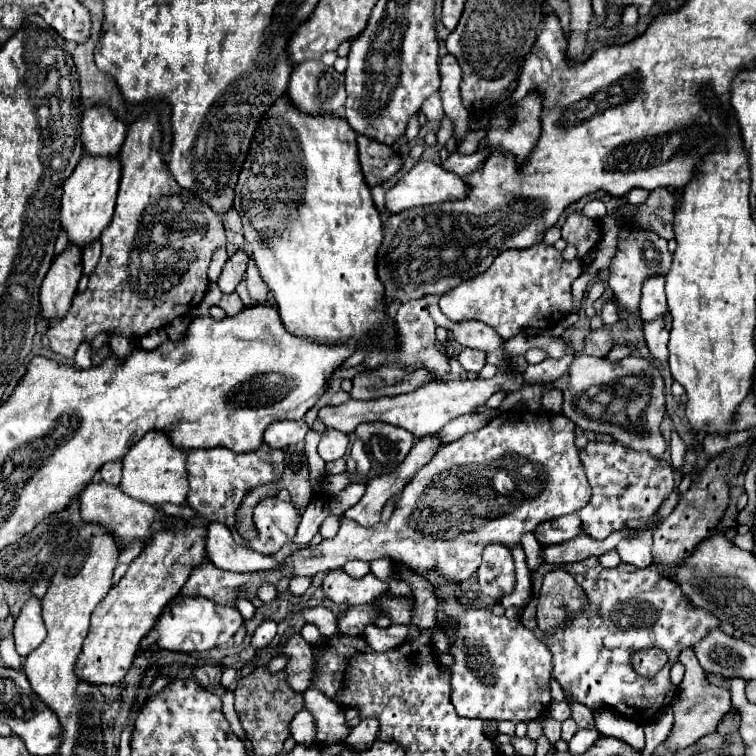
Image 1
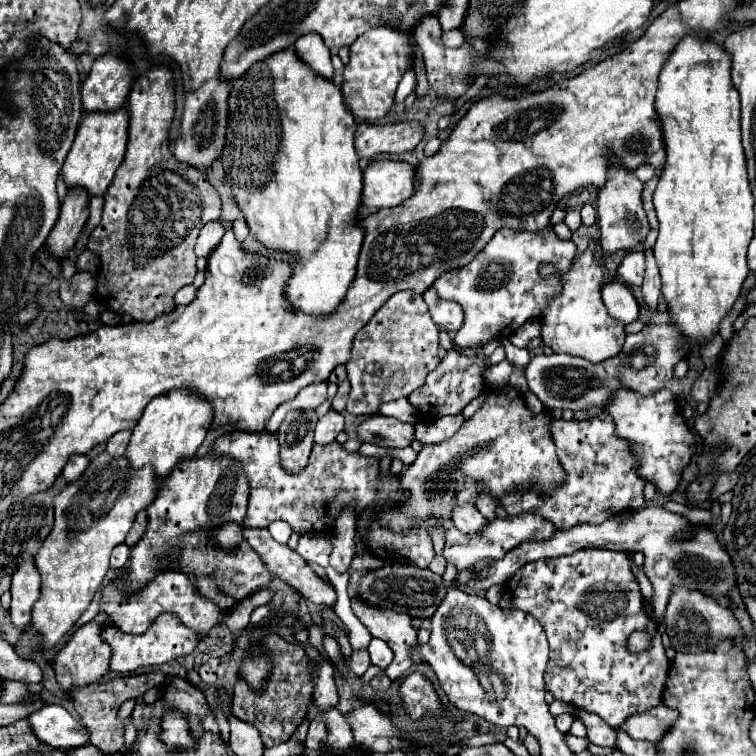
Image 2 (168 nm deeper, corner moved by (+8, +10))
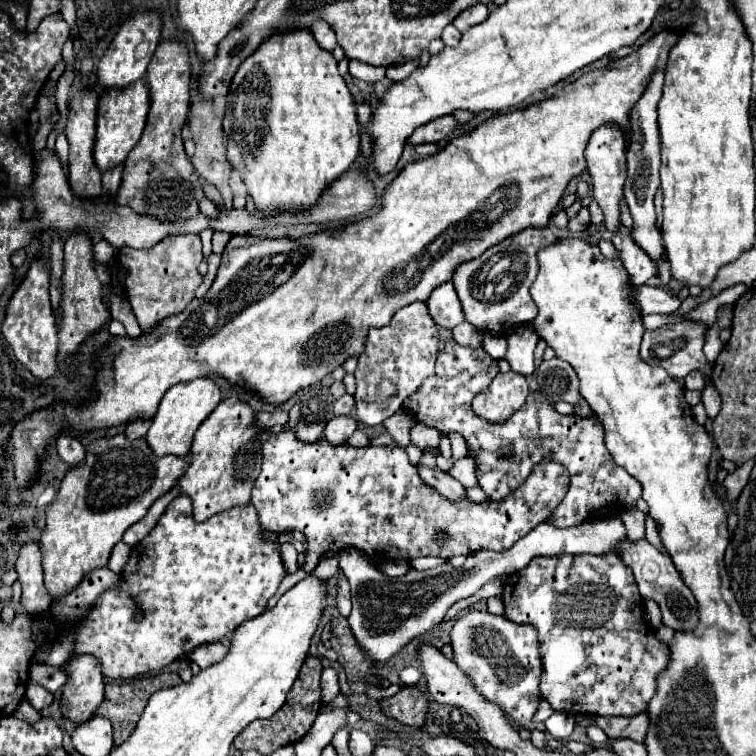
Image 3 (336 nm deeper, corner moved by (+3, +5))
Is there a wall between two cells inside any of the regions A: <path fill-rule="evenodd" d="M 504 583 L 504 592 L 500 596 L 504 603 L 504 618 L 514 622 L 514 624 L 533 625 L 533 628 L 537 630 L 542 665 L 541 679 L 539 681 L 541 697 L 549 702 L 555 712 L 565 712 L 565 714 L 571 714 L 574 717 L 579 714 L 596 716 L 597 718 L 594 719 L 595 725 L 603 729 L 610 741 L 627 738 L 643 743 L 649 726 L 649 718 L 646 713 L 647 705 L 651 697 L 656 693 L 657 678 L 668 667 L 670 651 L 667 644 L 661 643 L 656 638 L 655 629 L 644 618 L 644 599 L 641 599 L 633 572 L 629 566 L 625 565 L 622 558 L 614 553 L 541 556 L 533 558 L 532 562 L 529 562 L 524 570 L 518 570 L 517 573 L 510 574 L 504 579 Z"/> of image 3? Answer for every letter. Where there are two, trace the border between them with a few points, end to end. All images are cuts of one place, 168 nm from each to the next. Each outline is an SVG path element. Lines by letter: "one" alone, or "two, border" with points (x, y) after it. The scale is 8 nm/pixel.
A: two, border (645, 712), (641, 711), (632, 716), (597, 717)

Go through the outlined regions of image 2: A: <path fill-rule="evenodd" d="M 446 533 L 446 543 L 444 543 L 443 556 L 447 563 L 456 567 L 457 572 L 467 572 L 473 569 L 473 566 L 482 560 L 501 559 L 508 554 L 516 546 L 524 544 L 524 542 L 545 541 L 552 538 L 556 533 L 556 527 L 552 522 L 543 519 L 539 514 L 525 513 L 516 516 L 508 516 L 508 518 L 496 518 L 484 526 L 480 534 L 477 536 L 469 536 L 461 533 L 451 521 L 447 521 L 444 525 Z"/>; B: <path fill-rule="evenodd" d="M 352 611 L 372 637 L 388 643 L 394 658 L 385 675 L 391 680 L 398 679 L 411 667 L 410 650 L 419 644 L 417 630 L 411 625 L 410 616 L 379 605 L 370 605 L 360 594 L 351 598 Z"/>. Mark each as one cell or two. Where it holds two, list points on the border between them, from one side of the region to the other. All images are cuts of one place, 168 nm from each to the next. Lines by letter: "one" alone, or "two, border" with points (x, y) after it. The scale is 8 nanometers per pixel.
A: one
B: one

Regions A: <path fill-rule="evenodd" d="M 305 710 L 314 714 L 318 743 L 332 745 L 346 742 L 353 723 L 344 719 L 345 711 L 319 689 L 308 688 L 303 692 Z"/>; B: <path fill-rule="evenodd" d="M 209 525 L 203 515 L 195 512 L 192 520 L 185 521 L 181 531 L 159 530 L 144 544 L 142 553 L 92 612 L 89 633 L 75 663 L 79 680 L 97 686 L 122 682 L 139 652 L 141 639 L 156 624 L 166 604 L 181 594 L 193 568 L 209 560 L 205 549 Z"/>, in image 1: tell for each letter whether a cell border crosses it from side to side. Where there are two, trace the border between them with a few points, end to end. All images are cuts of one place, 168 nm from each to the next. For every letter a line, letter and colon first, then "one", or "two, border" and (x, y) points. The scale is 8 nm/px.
A: one
B: one

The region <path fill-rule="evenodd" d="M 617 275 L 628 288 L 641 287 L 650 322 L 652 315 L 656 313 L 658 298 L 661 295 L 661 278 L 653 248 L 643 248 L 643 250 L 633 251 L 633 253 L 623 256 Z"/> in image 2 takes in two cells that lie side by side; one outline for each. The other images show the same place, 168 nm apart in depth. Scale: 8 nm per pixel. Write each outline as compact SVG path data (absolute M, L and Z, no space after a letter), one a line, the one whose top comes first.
M643 248L646 257L646 274L644 282L641 286L642 295L644 295L644 303L646 311L648 311L648 321L652 320L652 315L656 313L658 308L658 298L661 295L661 278L656 260L653 254L653 248Z
M643 250L633 251L623 256L623 261L619 265L617 275L623 280L628 288L641 287L646 274L646 257Z

